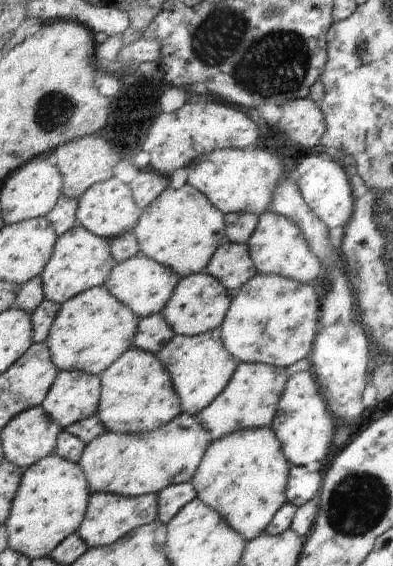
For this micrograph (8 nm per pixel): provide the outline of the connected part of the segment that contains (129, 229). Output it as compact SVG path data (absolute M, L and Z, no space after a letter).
M111 178L90 187L79 199L76 213L79 225L91 230L91 233L110 240L116 263L123 263L132 257L141 255L141 247L135 228L142 216L142 207L134 197L132 187L119 178Z

